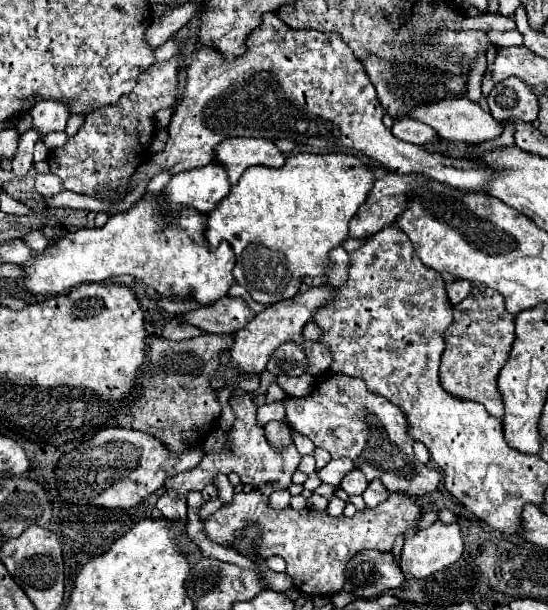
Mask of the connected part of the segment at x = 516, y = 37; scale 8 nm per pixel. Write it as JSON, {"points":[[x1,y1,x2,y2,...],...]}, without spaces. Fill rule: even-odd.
{"points":[[517,29,508,32,488,31,487,35,492,43,500,47,523,45,523,36]]}

